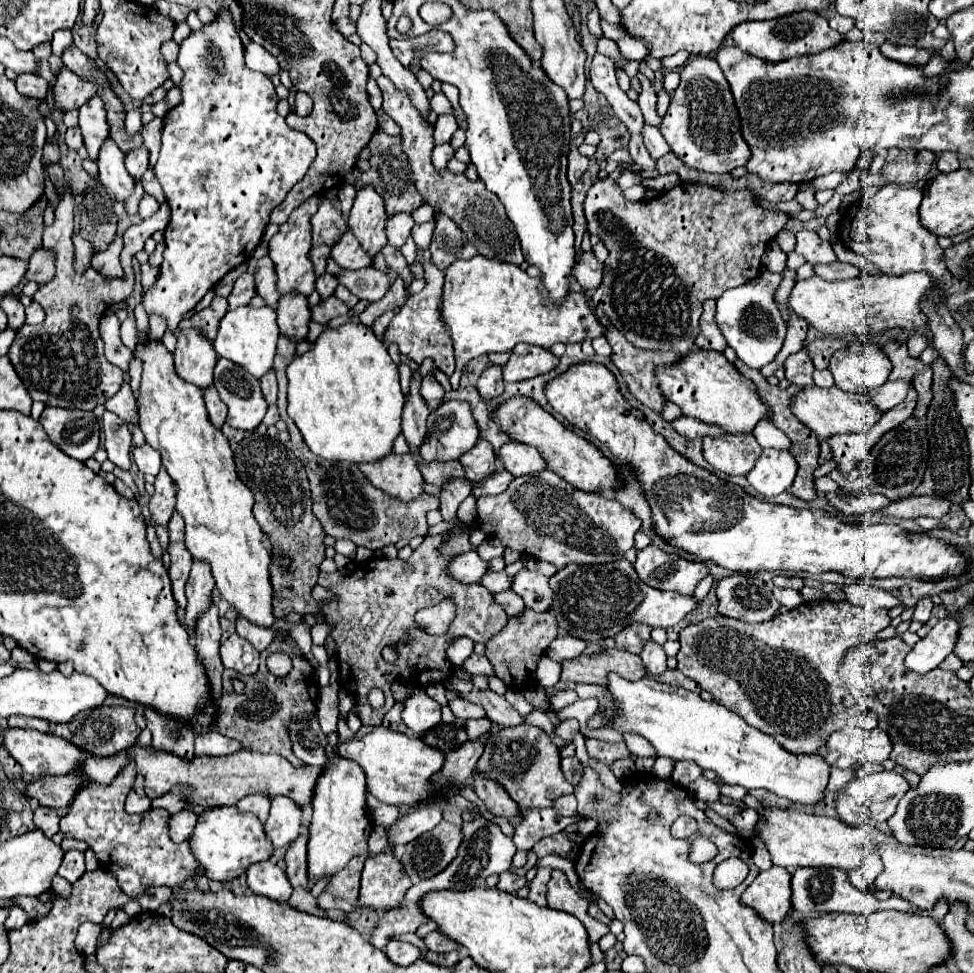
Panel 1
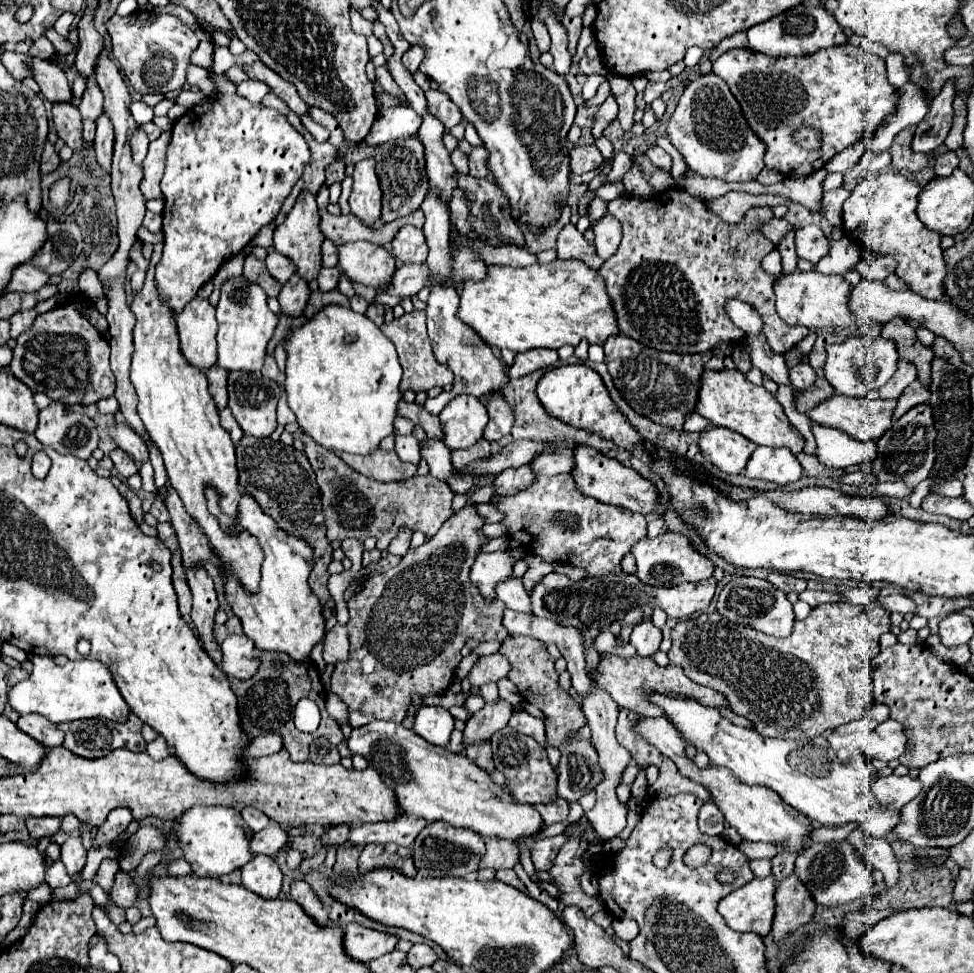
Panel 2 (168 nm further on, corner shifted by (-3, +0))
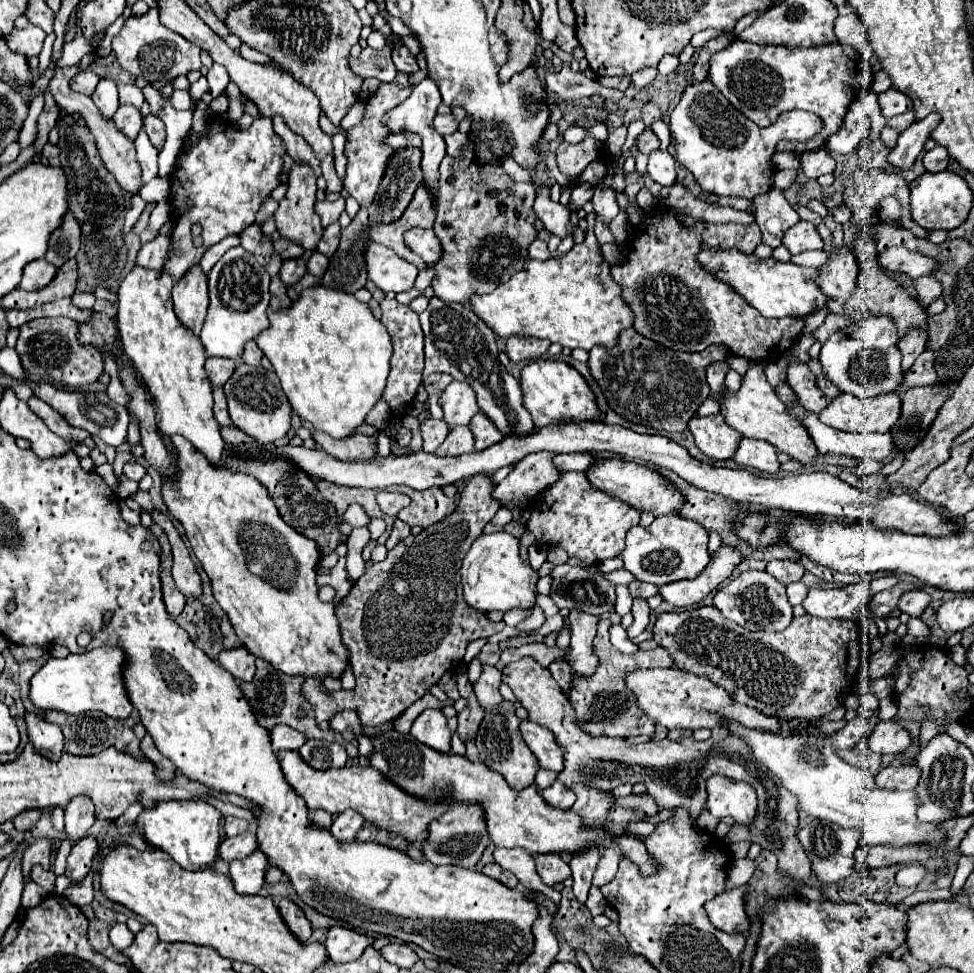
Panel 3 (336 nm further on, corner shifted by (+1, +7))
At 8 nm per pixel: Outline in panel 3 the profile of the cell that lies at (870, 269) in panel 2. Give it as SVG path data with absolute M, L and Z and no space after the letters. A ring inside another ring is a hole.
M888 248L882 252L882 268L888 272L904 272L910 278L920 278L930 276L938 268L938 262L930 256L910 252L906 248Z

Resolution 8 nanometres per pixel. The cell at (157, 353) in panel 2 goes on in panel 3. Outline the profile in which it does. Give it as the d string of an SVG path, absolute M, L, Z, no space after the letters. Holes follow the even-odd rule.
M134 266L126 274L126 278L120 282L120 288L118 288L118 298L120 298L120 306L118 306L118 314L116 314L118 334L120 334L122 348L124 348L126 356L134 362L136 372L148 384L148 390L154 396L154 408L160 414L160 422L158 422L160 434L166 438L170 438L172 434L182 434L212 464L218 464L218 460L222 458L224 442L220 436L218 422L212 414L212 384L210 384L206 370L204 370L206 350L202 348L200 338L194 332L190 332L176 318L174 308L172 308L172 296L170 296L172 286L174 286L174 278L170 274L160 272L160 270L146 270L146 268Z

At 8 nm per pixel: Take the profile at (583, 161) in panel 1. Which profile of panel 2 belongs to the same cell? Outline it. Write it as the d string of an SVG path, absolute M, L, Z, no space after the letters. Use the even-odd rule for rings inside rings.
M576 145L570 151L570 171L574 175L584 175L602 165L604 157L596 145Z

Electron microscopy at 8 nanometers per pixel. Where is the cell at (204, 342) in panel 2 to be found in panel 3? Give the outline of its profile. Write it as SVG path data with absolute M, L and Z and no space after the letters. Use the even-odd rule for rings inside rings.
M196 264L178 280L172 288L174 312L178 320L190 328L194 334L200 334L206 310L208 310L208 282L202 268Z

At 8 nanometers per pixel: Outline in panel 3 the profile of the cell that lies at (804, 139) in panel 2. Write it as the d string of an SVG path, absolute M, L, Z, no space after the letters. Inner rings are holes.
M710 80L696 82L684 90L682 100L670 116L676 160L688 168L704 192L754 200L772 188L772 154L780 140L808 140L820 132L822 120L812 112L784 112L776 124L758 128L738 112Z

